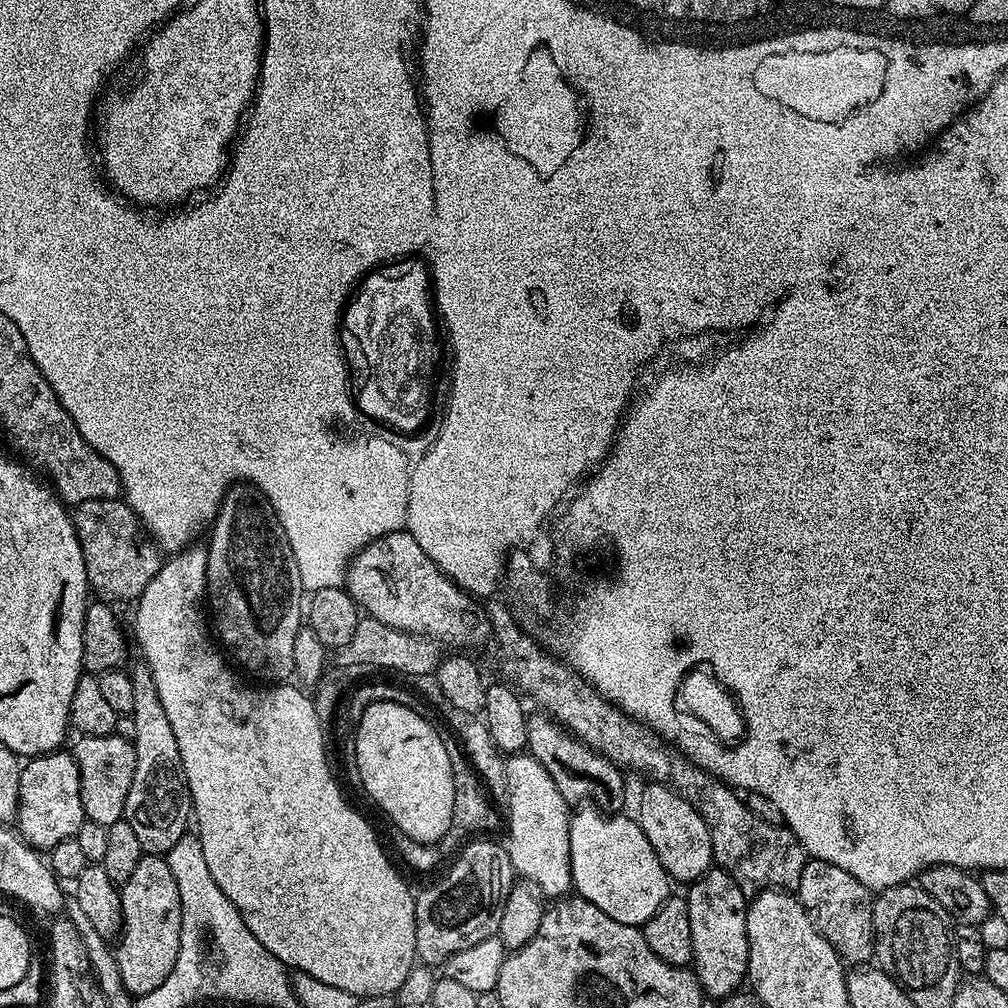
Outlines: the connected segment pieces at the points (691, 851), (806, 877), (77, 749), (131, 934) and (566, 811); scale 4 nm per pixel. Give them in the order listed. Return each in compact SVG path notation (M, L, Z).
M649 783L642 794L638 823L640 829L646 834L658 862L673 881L681 880L684 886L691 885L693 881L699 880L705 872L713 867L712 829L698 814L698 810L694 810L694 806L690 806L690 802L686 802L686 798L682 798L676 793L675 788L667 784Z
M809 859L802 870L798 899L811 918L813 926L830 942L845 965L864 966L872 956L876 944L877 929L872 923L873 893L854 874L846 874L842 866L834 866L825 860Z
M112 733L106 736L83 736L70 750L80 776L80 798L85 817L104 827L123 819L125 798L133 782L136 748L129 740Z
M144 854L119 894L122 931L118 936L120 945L115 945L114 953L122 986L132 998L151 996L165 987L166 976L178 958L180 932L184 926L178 883L163 855Z
M512 754L504 761L506 790L508 798L508 816L506 812L506 828L508 824L508 840L506 847L512 863L512 871L521 881L527 882L544 898L564 898L573 891L572 855L570 854L570 838L568 825L570 823L570 806L558 794L558 786L554 786L554 778L546 774L546 770L533 756L527 754Z

